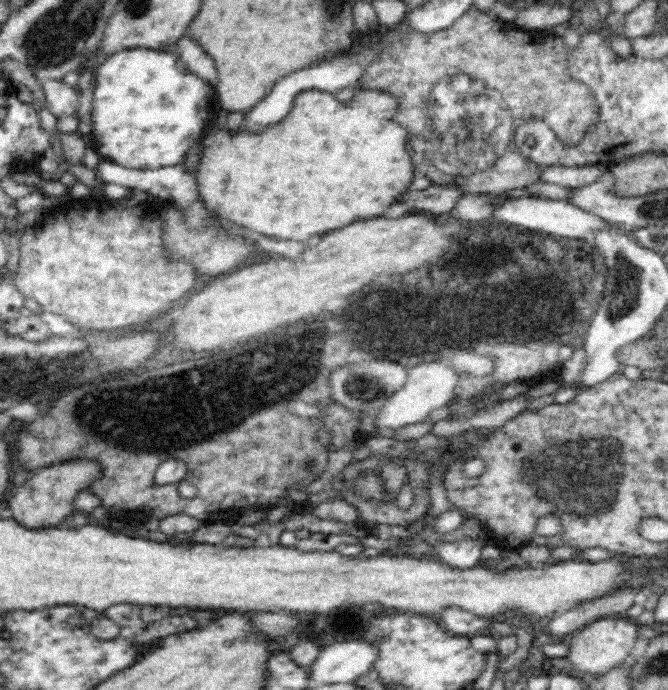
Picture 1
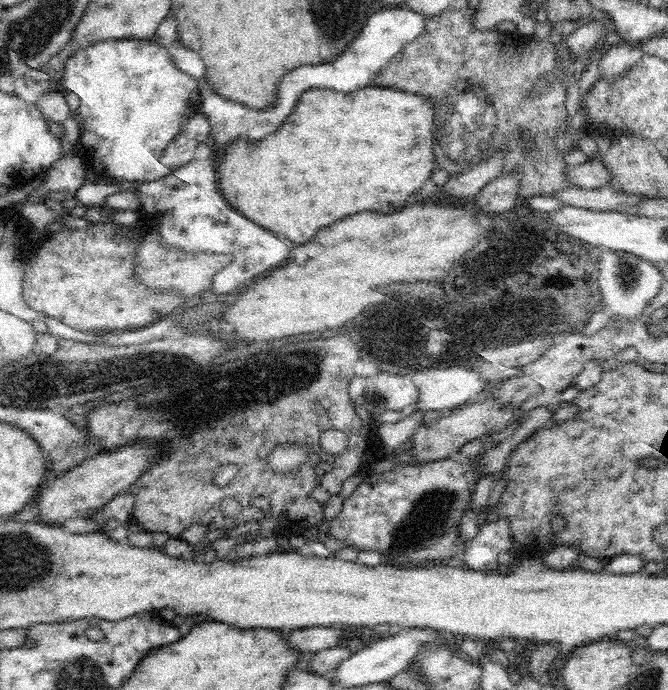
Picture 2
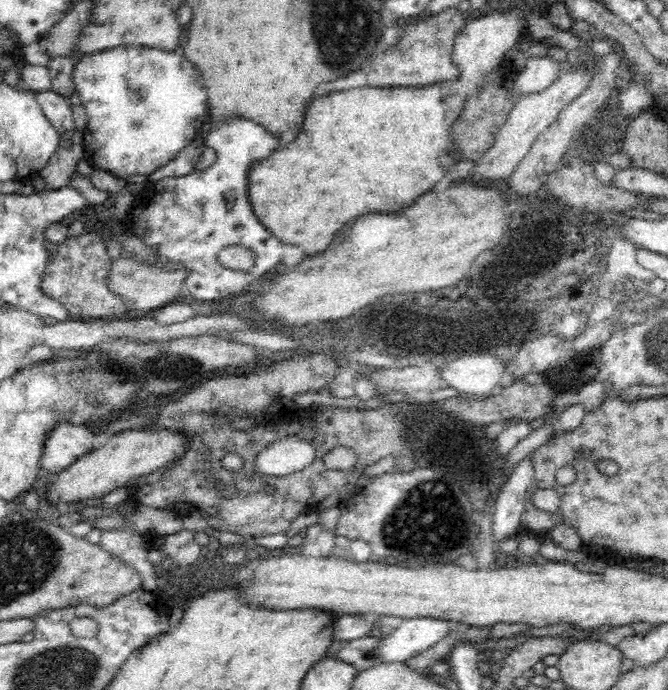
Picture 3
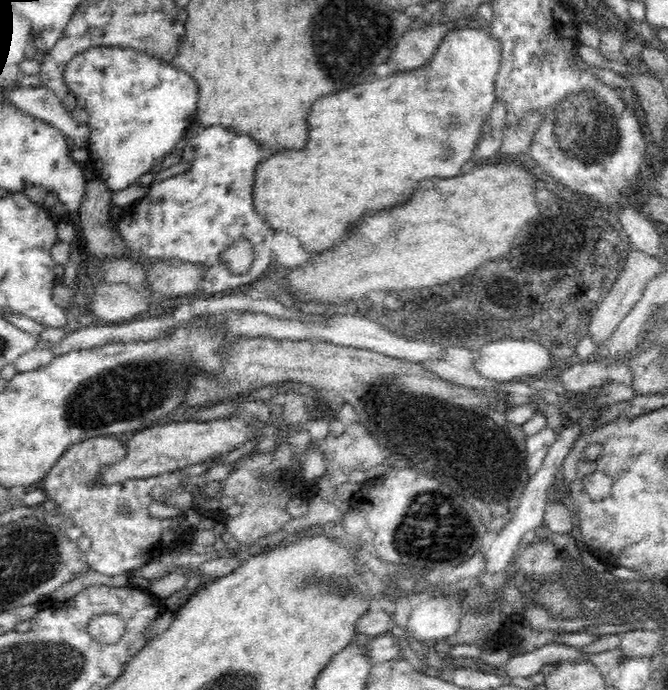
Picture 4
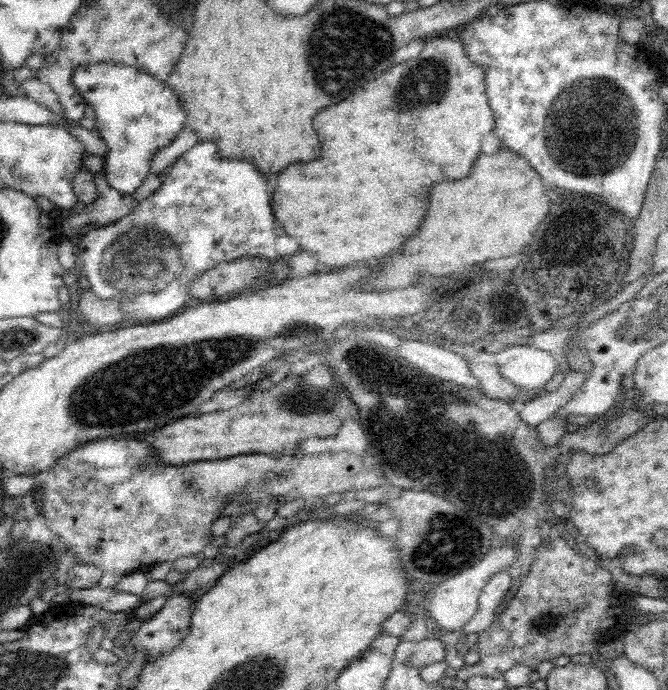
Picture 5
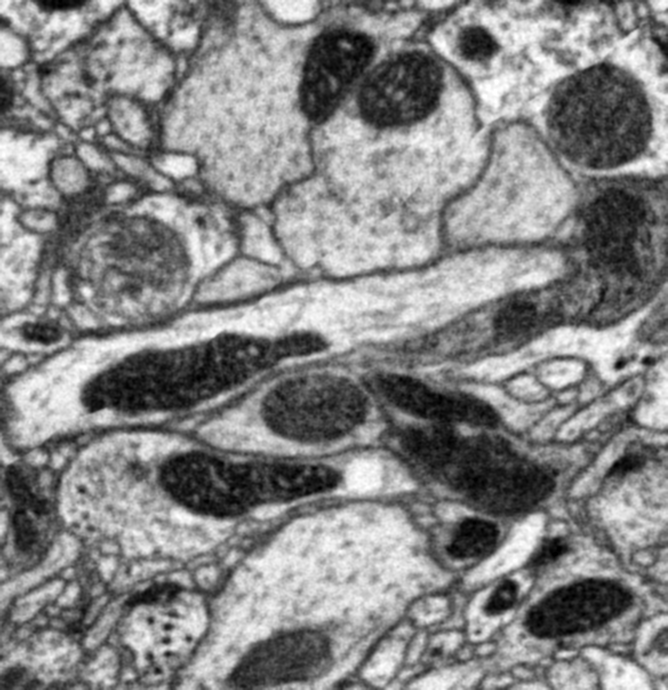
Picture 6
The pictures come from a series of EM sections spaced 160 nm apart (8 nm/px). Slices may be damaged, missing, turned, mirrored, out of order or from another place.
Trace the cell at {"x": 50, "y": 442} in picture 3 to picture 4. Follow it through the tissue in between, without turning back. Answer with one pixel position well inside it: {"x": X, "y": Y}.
{"x": 125, "y": 537}

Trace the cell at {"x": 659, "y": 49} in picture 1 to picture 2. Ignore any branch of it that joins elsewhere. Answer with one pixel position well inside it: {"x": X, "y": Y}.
{"x": 614, "y": 65}

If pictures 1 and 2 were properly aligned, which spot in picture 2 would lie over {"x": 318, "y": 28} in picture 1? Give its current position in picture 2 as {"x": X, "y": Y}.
{"x": 315, "y": 23}

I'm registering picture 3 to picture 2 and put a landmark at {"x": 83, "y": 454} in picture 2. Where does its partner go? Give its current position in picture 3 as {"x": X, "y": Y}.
{"x": 68, "y": 449}

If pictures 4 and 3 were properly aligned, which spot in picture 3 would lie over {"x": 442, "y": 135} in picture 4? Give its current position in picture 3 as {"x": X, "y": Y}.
{"x": 441, "y": 138}

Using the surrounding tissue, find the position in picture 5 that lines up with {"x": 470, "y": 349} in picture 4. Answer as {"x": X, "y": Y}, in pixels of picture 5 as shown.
{"x": 467, "y": 356}

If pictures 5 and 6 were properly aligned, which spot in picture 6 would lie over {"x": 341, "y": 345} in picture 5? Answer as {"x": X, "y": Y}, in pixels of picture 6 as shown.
{"x": 344, "y": 356}

